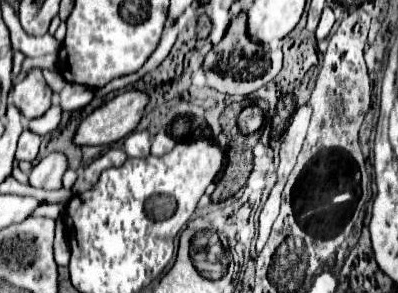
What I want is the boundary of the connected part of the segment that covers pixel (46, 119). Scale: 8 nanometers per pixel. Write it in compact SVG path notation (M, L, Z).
M54 103L54 107L50 107L50 111L46 115L28 121L28 129L34 131L36 135L46 135L48 131L52 131L52 129L58 127L58 123L60 123L60 111L62 111L60 105Z

